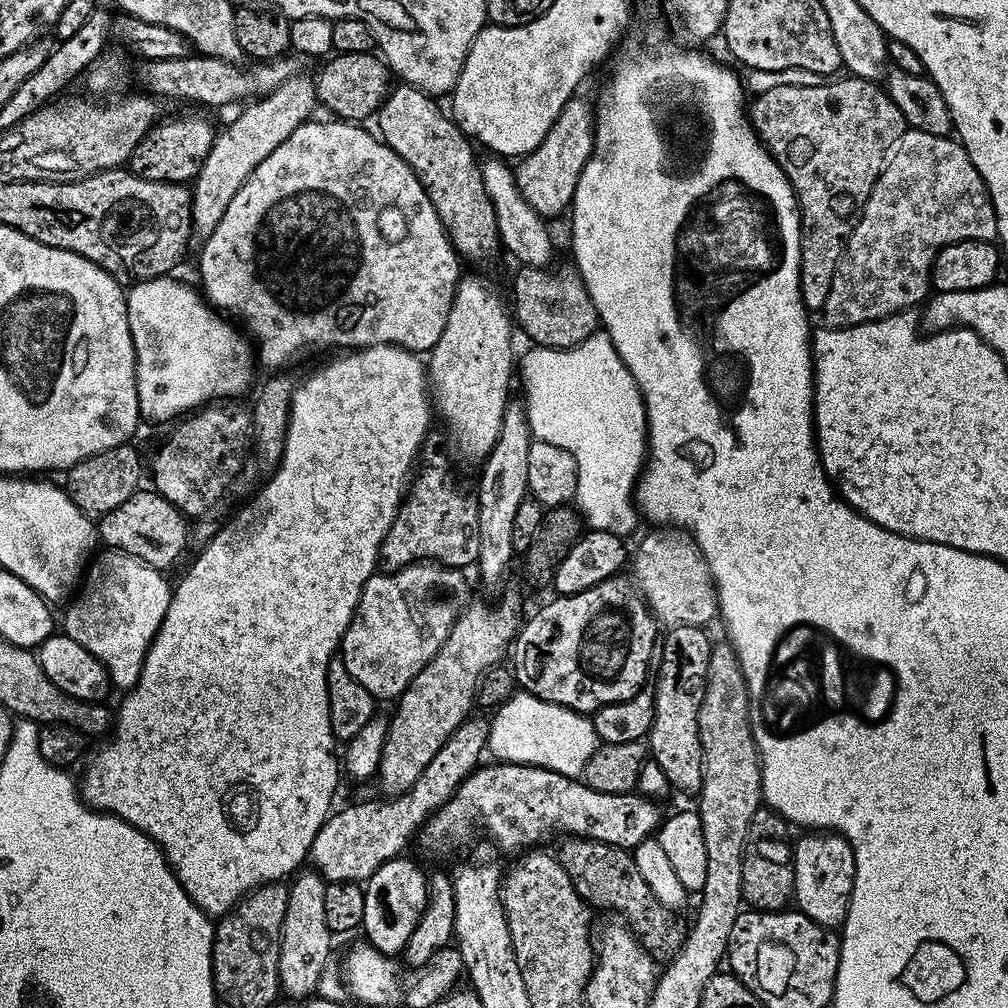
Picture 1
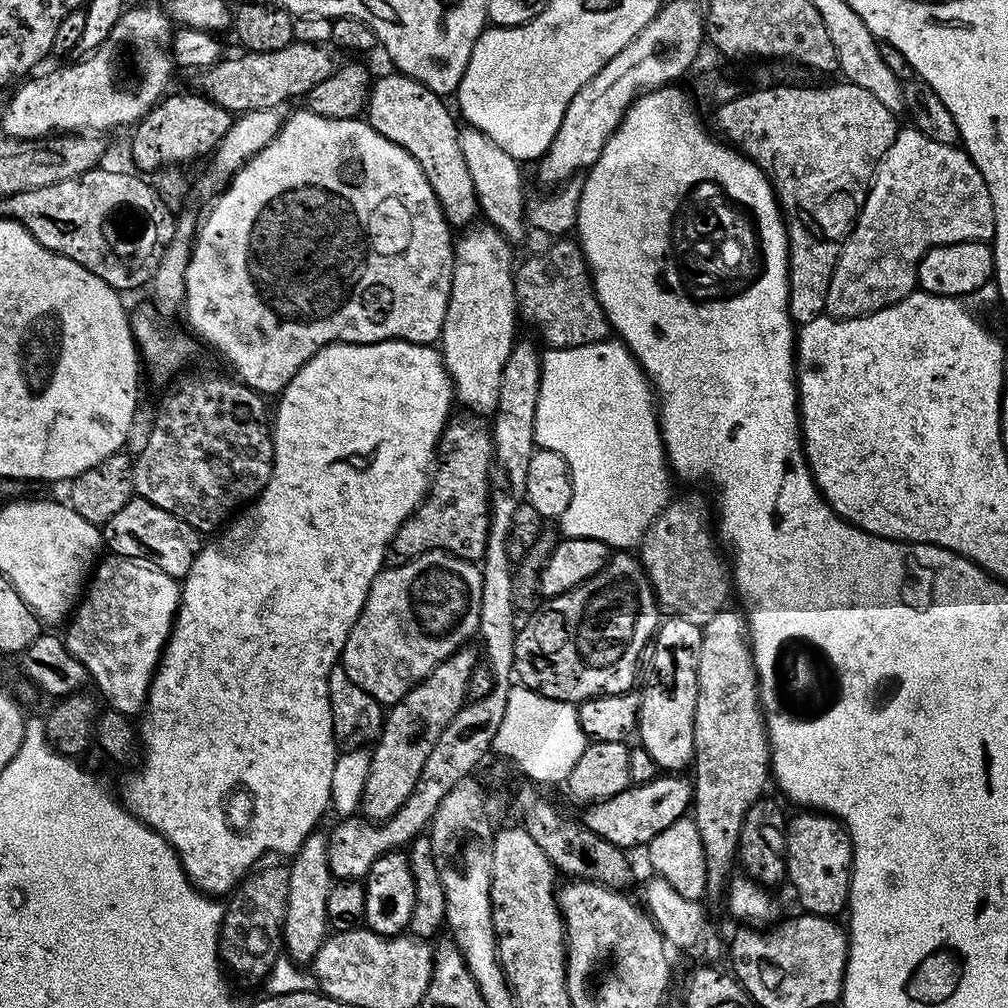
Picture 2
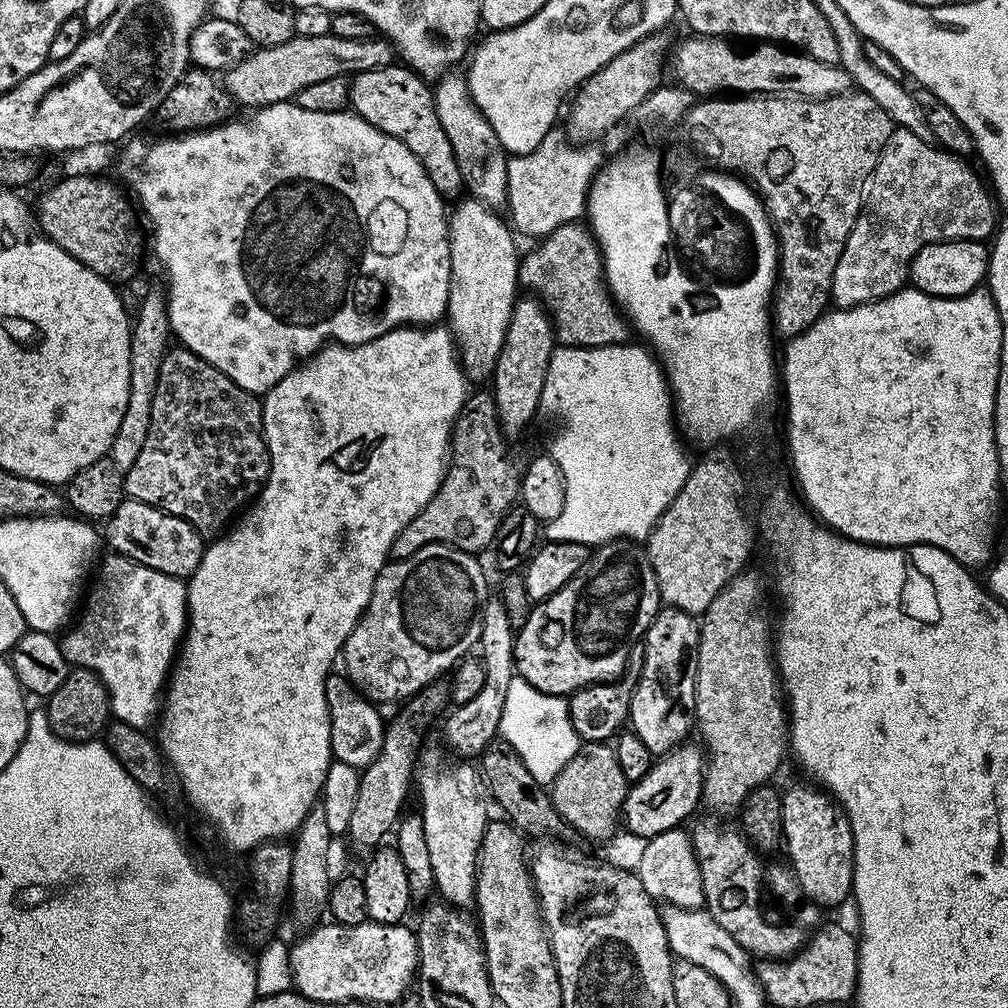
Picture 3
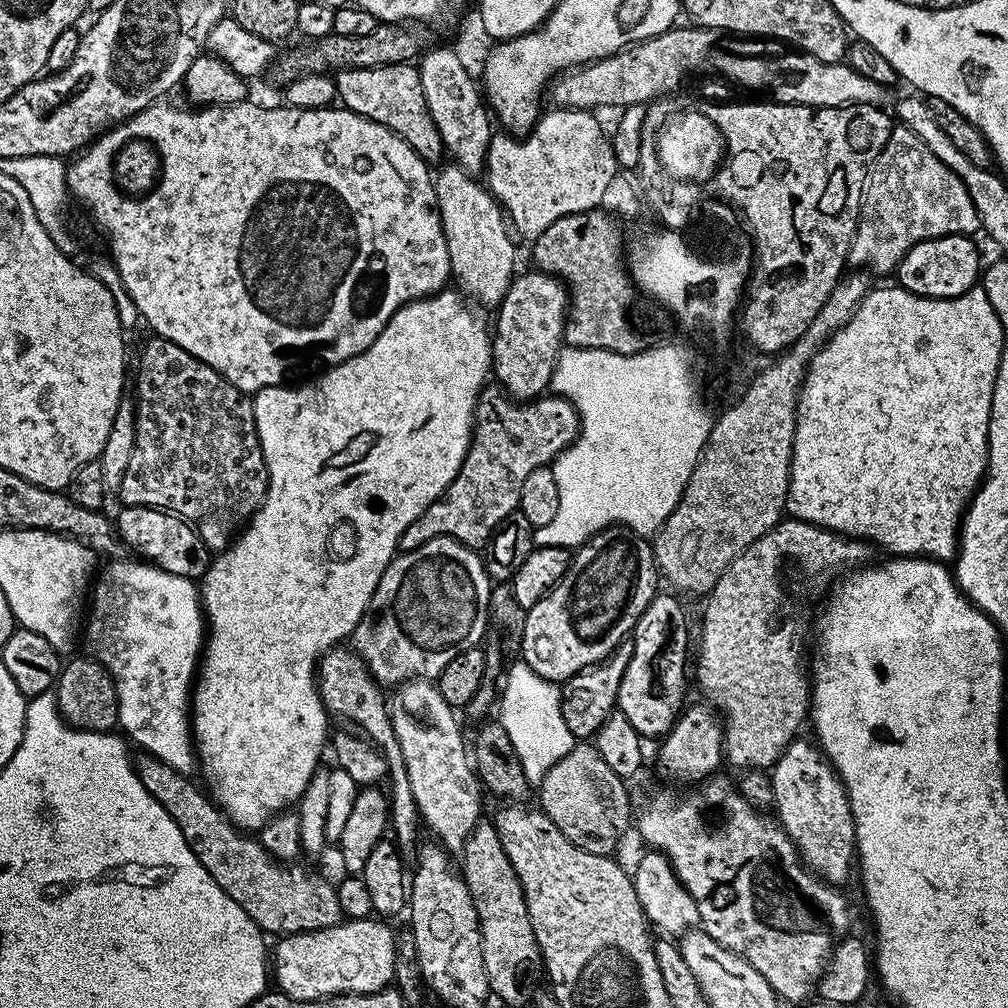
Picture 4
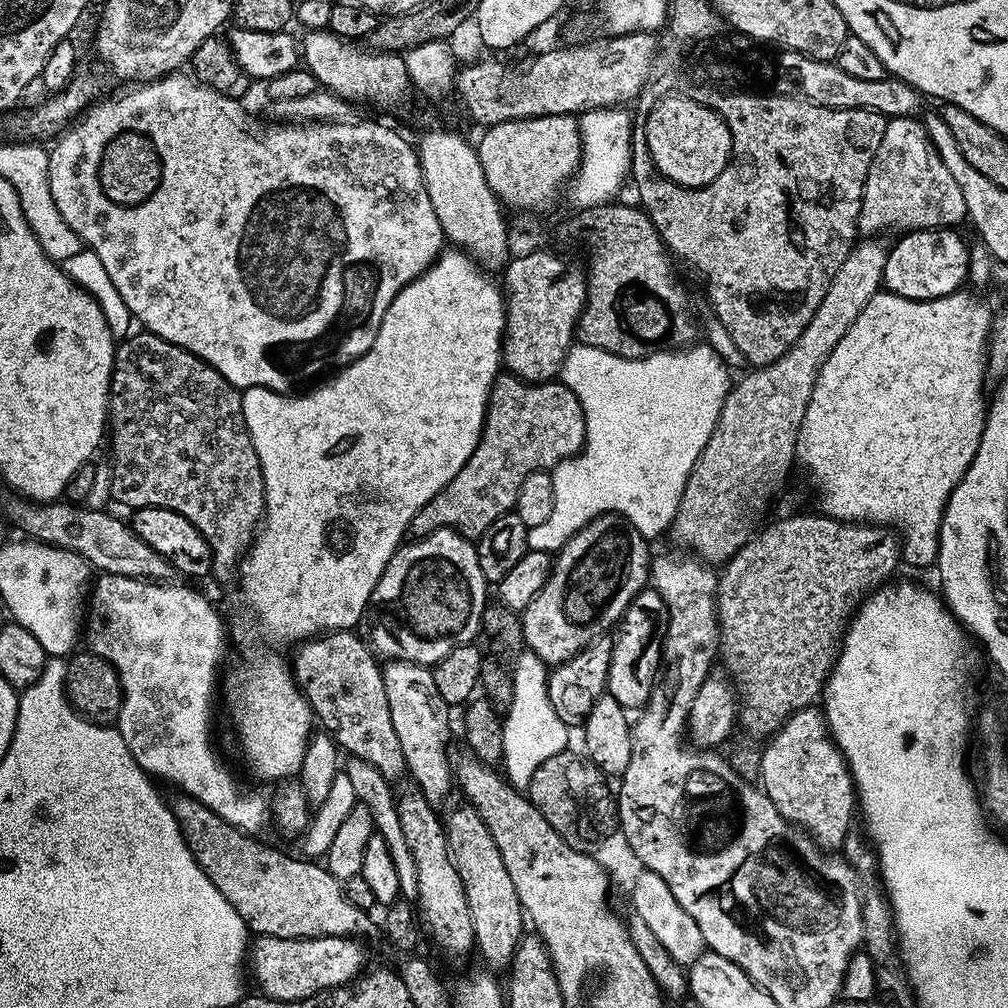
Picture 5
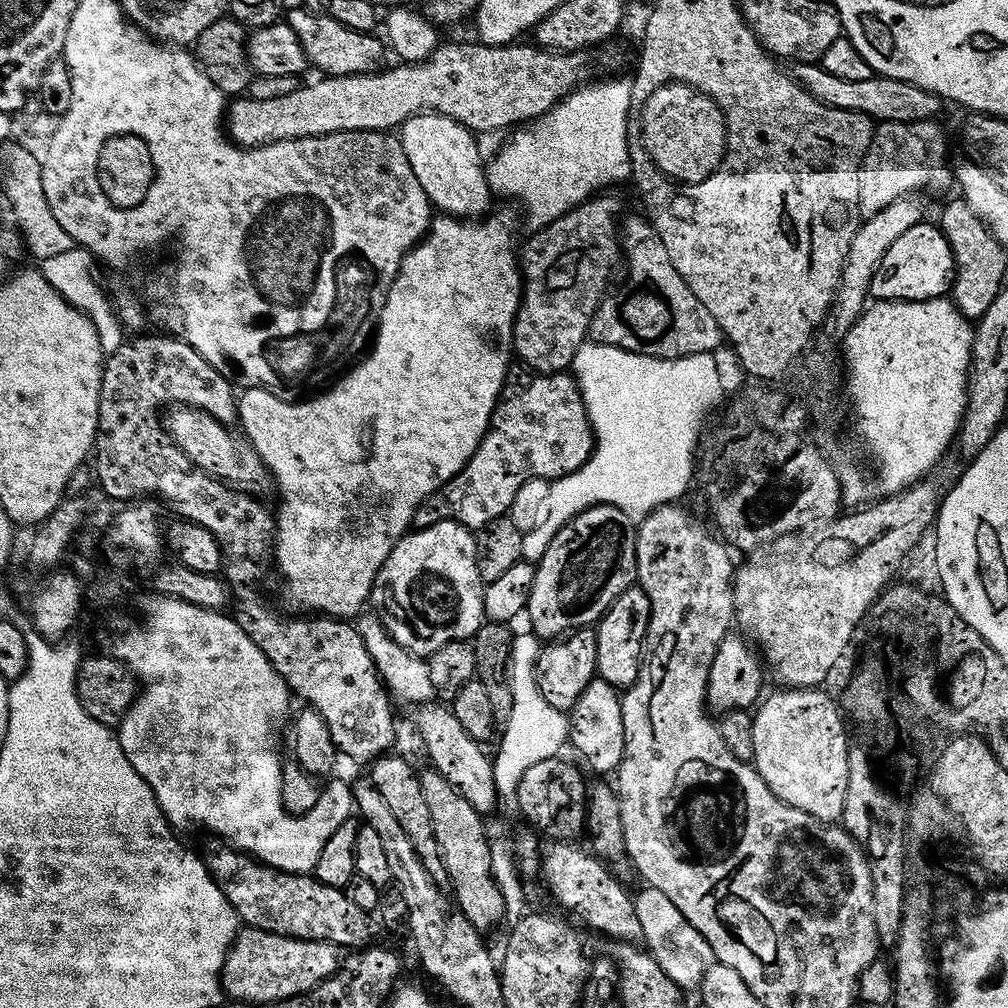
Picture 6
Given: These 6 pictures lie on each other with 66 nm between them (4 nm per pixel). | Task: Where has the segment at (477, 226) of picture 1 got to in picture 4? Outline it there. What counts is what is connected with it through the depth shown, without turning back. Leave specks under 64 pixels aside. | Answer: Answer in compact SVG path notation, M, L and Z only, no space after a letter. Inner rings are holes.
M415 63L349 68L337 71L334 79L339 103L349 112L357 112L367 120L386 126L393 134L402 137L425 162L433 162L440 155L445 155L446 149L438 134L438 126L434 126L434 118L430 118L430 110L426 106L420 70Z

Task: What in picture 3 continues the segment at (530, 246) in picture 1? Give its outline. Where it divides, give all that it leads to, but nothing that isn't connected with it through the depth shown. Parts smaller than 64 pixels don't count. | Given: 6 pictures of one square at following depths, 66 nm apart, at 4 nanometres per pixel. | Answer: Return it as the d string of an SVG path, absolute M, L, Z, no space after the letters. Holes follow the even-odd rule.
M445 74L435 81L434 95L436 97L436 113L438 114L438 120L442 122L442 130L446 130L446 138L450 138L450 146L454 146L454 158L458 158L458 170L462 174L464 179L464 188L469 192L471 199L480 201L481 204L487 204L489 208L493 210L500 210L508 203L507 194L507 164L509 157L506 155L503 148L501 148L498 142L498 134L494 134L494 126L490 126L490 122L486 122L486 118L478 110L478 106L472 101L472 97L468 94L468 81L463 75L452 76L456 74Z

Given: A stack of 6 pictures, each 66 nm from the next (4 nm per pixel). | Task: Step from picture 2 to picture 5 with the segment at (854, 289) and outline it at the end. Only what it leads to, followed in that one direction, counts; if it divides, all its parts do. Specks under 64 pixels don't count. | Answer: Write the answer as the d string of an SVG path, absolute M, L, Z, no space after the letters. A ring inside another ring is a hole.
M916 116L891 117L866 174L857 229L865 237L876 238L891 228L956 228L966 217L962 189L938 158L923 123Z

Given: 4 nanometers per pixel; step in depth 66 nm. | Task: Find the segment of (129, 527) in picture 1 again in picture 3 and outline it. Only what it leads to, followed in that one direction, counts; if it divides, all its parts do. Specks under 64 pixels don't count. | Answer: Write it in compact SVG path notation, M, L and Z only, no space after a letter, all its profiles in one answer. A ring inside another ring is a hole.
M124 498L103 526L103 539L115 555L150 566L167 576L192 576L204 557L206 540L194 525L146 502Z

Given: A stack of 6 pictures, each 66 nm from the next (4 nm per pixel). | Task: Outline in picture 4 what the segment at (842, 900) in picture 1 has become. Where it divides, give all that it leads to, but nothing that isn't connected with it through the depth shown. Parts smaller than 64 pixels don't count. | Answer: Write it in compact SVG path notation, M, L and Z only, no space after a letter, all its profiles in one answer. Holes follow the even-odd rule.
M797 738L788 745L788 749L778 758L778 762L772 765L770 775L774 798L772 804L776 808L775 815L784 833L794 842L801 860L820 879L833 886L844 886L848 875L854 872L854 857L856 851L856 827L852 817L852 807L848 801L848 791L843 782L836 775L835 768L828 763L823 752L811 739Z

